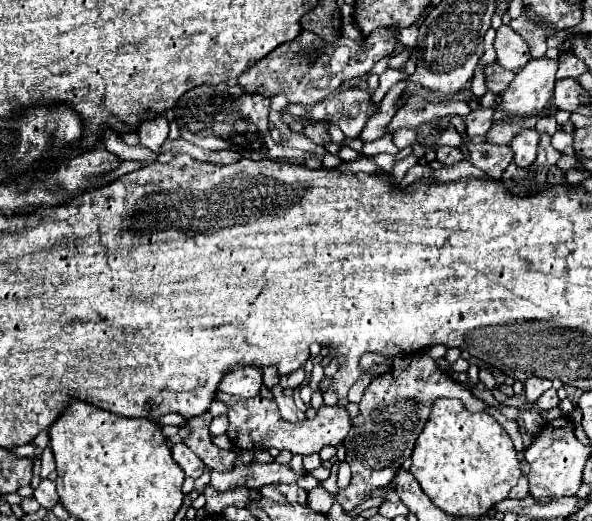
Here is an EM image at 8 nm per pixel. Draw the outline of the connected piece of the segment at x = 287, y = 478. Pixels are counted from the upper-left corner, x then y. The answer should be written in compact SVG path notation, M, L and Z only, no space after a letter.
M250 461L248 465L240 465L228 473L218 473L212 469L210 485L218 491L232 491L238 487L260 489L262 485L272 485L272 483L296 483L302 475L308 475L308 471L304 469L302 473L296 473L290 465L280 465L280 463L262 465Z

